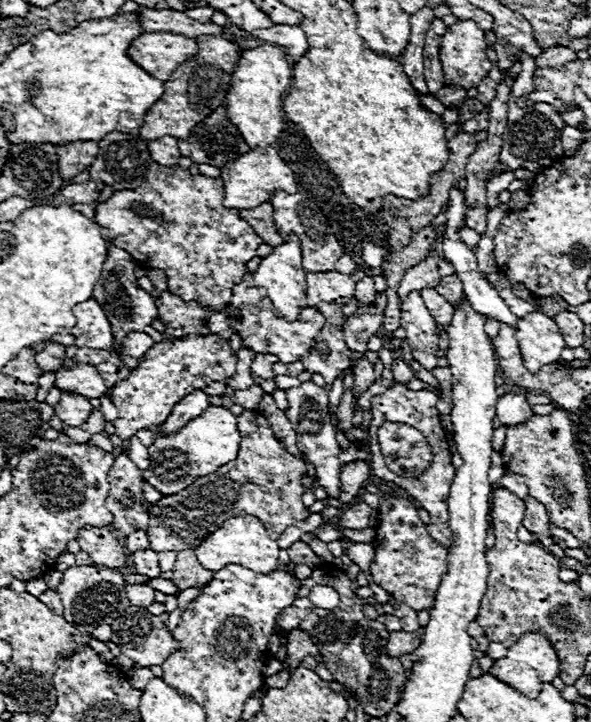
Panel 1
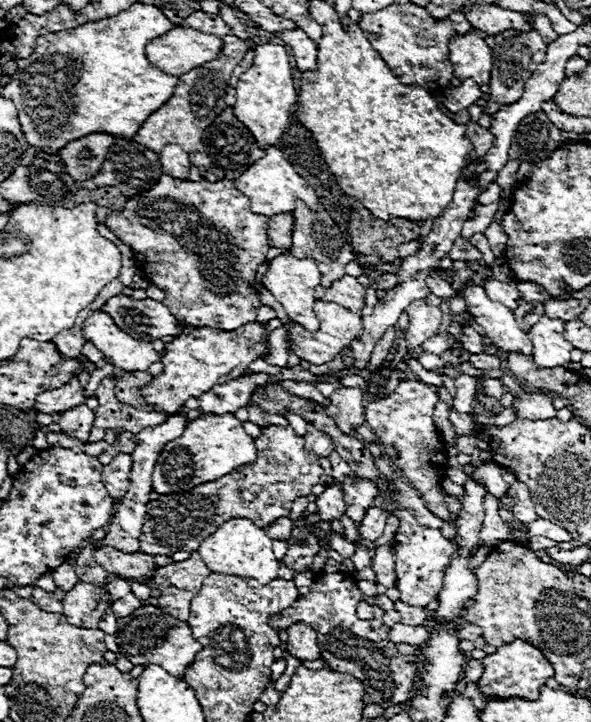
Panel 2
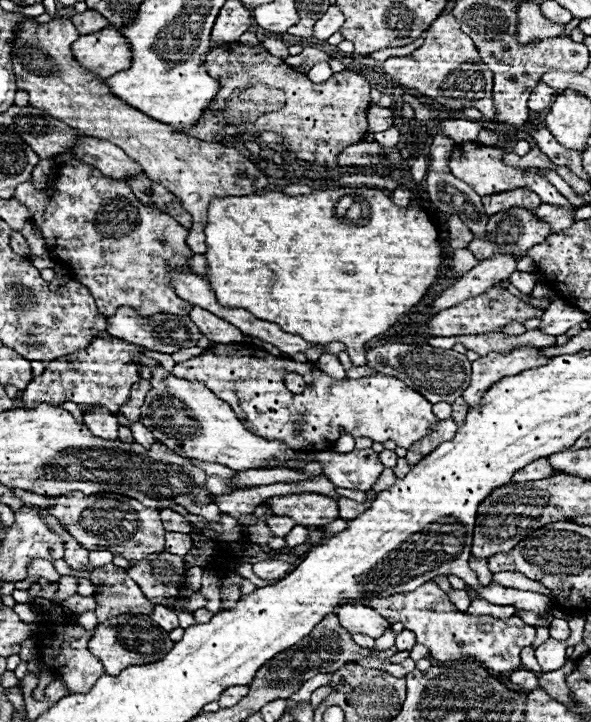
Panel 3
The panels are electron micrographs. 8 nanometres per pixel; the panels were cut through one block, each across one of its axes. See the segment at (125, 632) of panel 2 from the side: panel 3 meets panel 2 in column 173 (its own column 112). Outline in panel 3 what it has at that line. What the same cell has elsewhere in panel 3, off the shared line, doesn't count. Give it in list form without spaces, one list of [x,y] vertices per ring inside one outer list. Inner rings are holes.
[[[124,614],[124,616],[108,618],[106,622],[100,622],[88,642],[88,648],[94,656],[100,658],[100,662],[104,664],[104,670],[110,676],[116,676],[118,672],[122,672],[132,664],[150,664],[150,662],[162,660],[166,652],[172,648],[172,644],[174,642],[168,638],[168,632],[162,630],[158,624],[152,624],[150,618],[146,620],[144,616]]]

